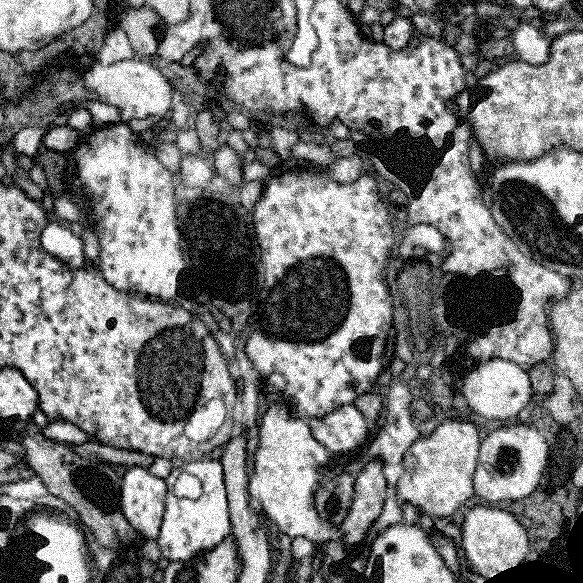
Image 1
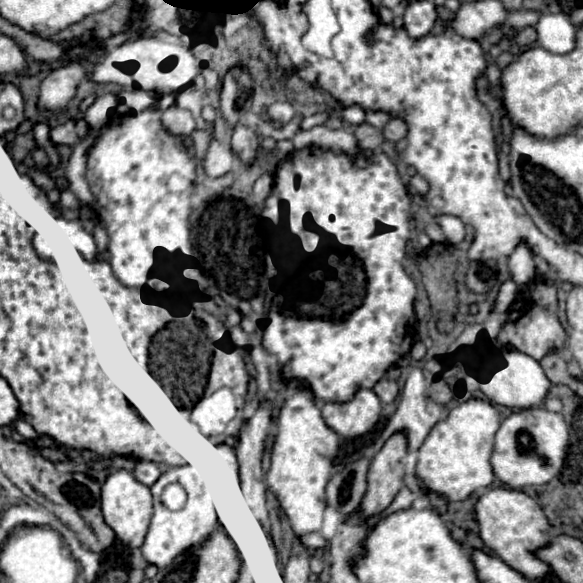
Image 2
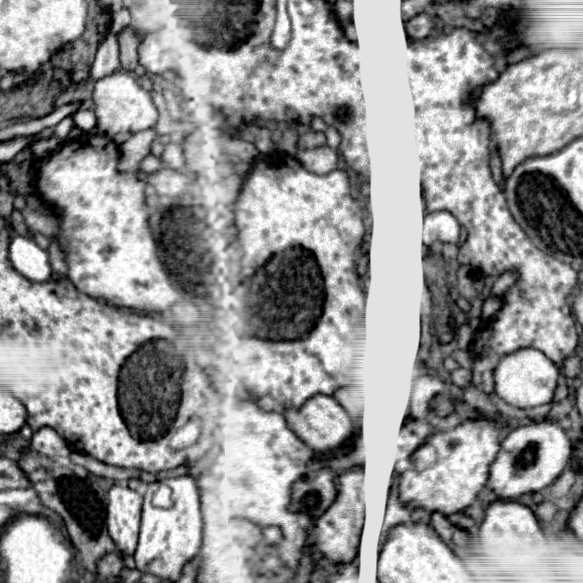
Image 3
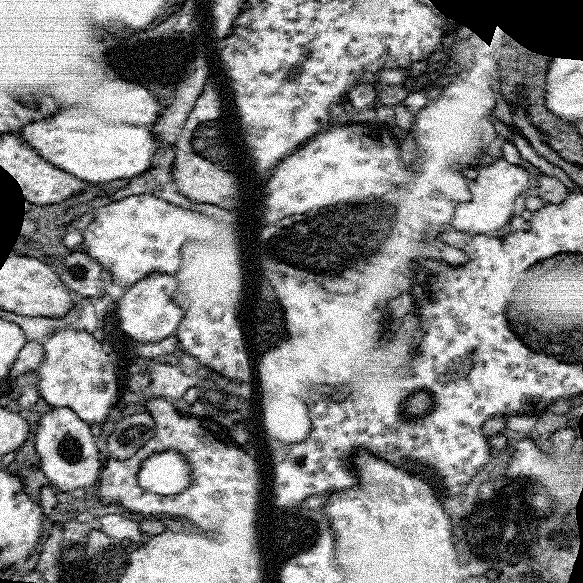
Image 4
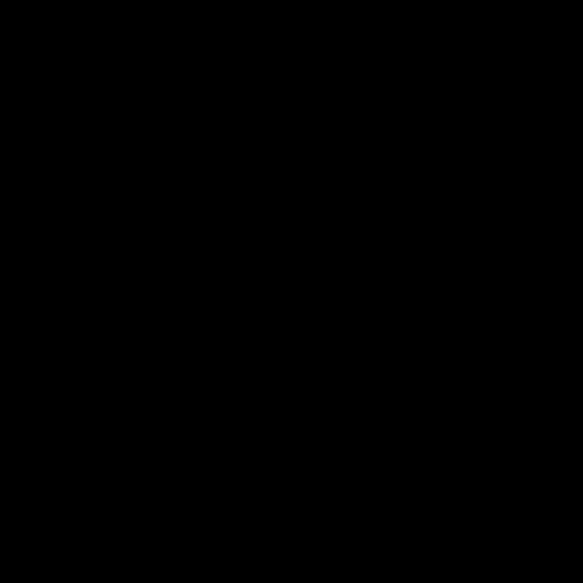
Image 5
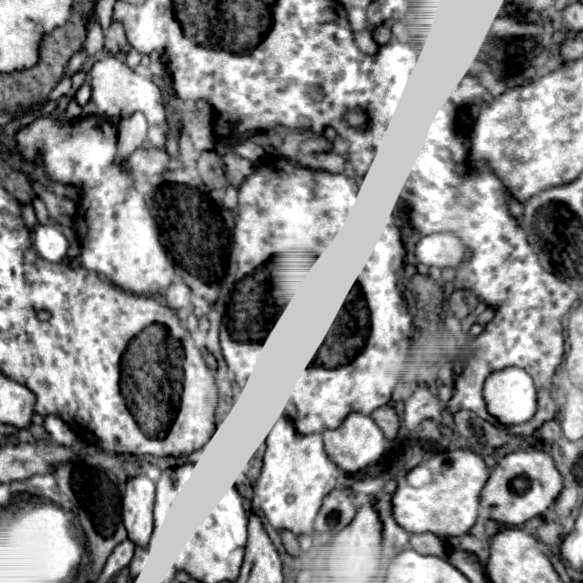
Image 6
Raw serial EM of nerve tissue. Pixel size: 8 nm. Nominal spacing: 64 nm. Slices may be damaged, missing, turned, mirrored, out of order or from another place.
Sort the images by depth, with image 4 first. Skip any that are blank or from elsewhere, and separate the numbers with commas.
4, 6, 3, 1, 2

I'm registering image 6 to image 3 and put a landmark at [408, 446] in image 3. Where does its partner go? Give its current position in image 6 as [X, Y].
[404, 462]

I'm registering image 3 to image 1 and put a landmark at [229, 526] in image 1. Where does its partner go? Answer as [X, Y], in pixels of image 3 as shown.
[202, 536]

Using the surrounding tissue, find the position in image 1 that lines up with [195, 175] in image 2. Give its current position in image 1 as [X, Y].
[181, 184]

